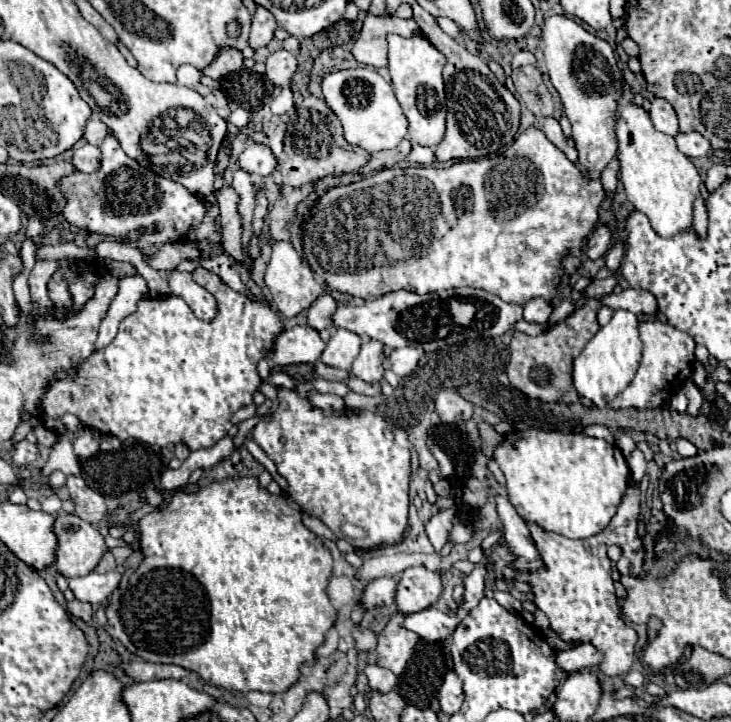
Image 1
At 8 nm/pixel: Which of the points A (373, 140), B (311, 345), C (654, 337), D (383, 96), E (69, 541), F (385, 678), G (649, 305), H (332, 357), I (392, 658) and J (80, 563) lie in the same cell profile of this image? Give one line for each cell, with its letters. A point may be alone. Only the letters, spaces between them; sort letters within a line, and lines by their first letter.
A D
B
C
E J
F
G
H
I

